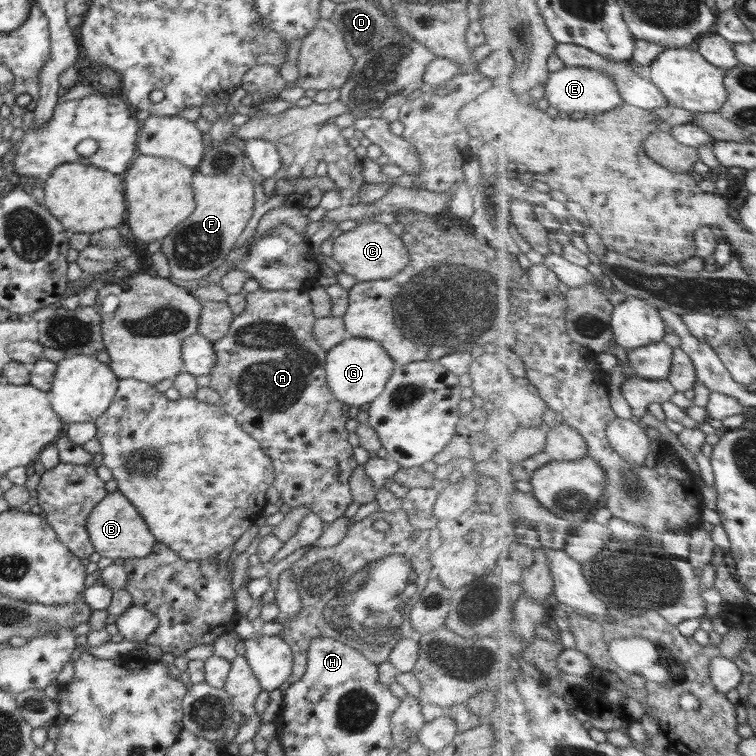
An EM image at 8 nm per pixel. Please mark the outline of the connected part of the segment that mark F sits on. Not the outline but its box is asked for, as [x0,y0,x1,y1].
[159,172,254,280]

